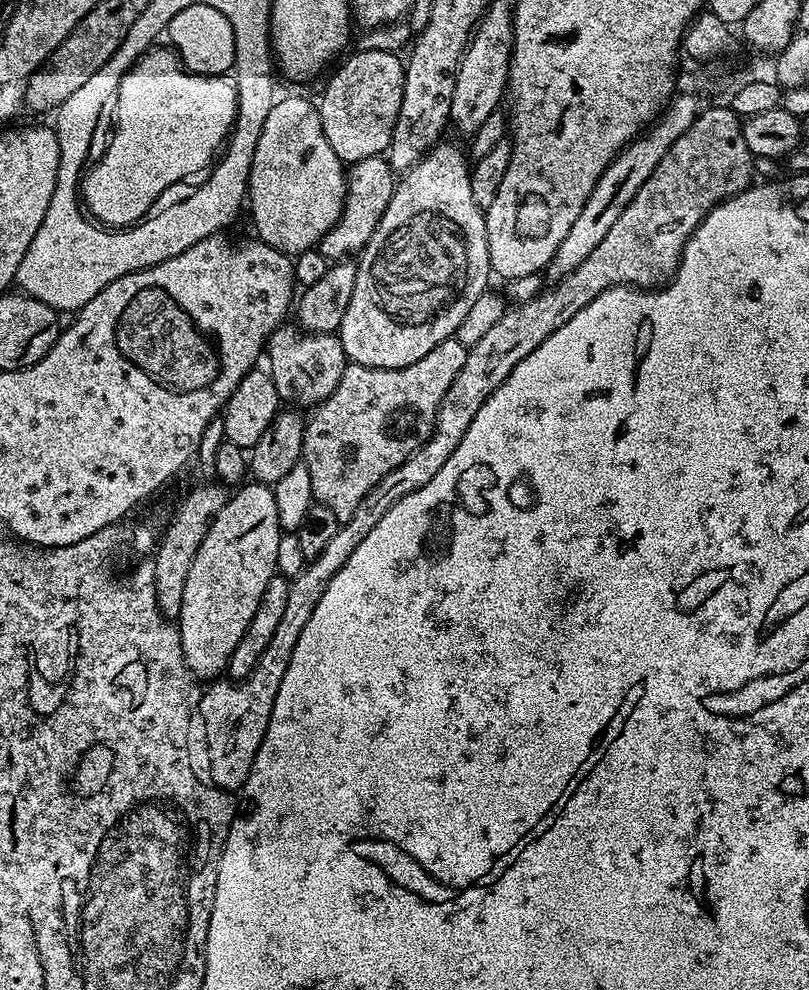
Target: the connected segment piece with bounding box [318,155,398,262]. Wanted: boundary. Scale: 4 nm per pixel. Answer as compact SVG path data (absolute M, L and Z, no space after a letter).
M383 155L362 158L357 164L351 165L347 169L346 179L348 193L344 195L342 214L338 222L320 239L318 245L318 251L330 262L347 260L363 252L382 214L386 214L386 206L390 206L390 198L398 183L397 173L393 172Z

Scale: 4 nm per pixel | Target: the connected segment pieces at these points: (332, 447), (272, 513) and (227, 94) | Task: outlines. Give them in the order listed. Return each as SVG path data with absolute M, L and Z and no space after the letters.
M458 339L443 340L426 354L426 358L418 358L405 368L371 368L361 364L349 363L342 374L342 382L311 413L304 430L304 455L302 463L310 472L315 503L326 506L336 515L337 520L349 520L358 510L358 502L366 498L366 494L390 470L402 466L418 449L429 440L436 430L436 415L440 409L446 390L450 390L450 382L458 378L458 370L468 357L468 348Z
M240 484L218 509L198 554L194 554L194 566L190 566L190 574L186 574L186 590L182 590L178 627L186 666L197 681L212 682L225 675L234 646L238 646L242 634L246 634L246 626L250 626L250 618L254 618L254 610L258 610L258 602L262 602L262 594L266 594L270 578L277 575L278 544L282 531L272 491L267 484Z
M149 50L145 52L144 55L132 65L132 69L130 69L130 71L128 71L122 78L120 88L116 92L116 99L114 101L114 109L116 108L116 129L114 129L112 132L112 141L109 142L108 149L101 154L100 161L98 161L96 165L93 163L91 167L85 171L82 177L83 207L90 213L93 221L99 222L104 226L111 226L116 230L123 230L145 219L145 217L147 217L149 213L153 211L152 203L154 203L155 200L167 190L167 188L174 187L179 180L184 180L187 178L187 176L197 175L196 177L199 177L201 173L203 173L205 169L207 169L209 165L213 163L217 152L225 143L225 140L230 134L232 125L235 123L236 102L238 97L236 94L235 83L233 83L233 81L229 79L227 75L196 75L195 72L189 71L188 68L182 66L181 61L178 59L175 51L156 51L157 50Z

